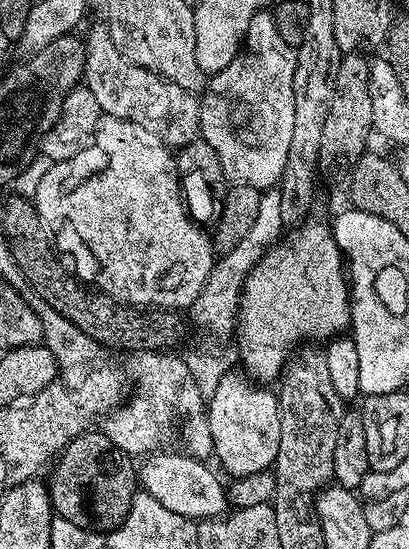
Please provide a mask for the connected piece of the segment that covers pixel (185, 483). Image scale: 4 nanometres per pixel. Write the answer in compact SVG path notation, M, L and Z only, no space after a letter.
M163 452L149 455L143 461L145 464L139 465L138 484L143 491L162 502L166 510L174 510L174 514L182 514L193 522L211 520L213 516L223 516L229 511L225 481L220 481L205 461L187 454L179 456L176 452Z

